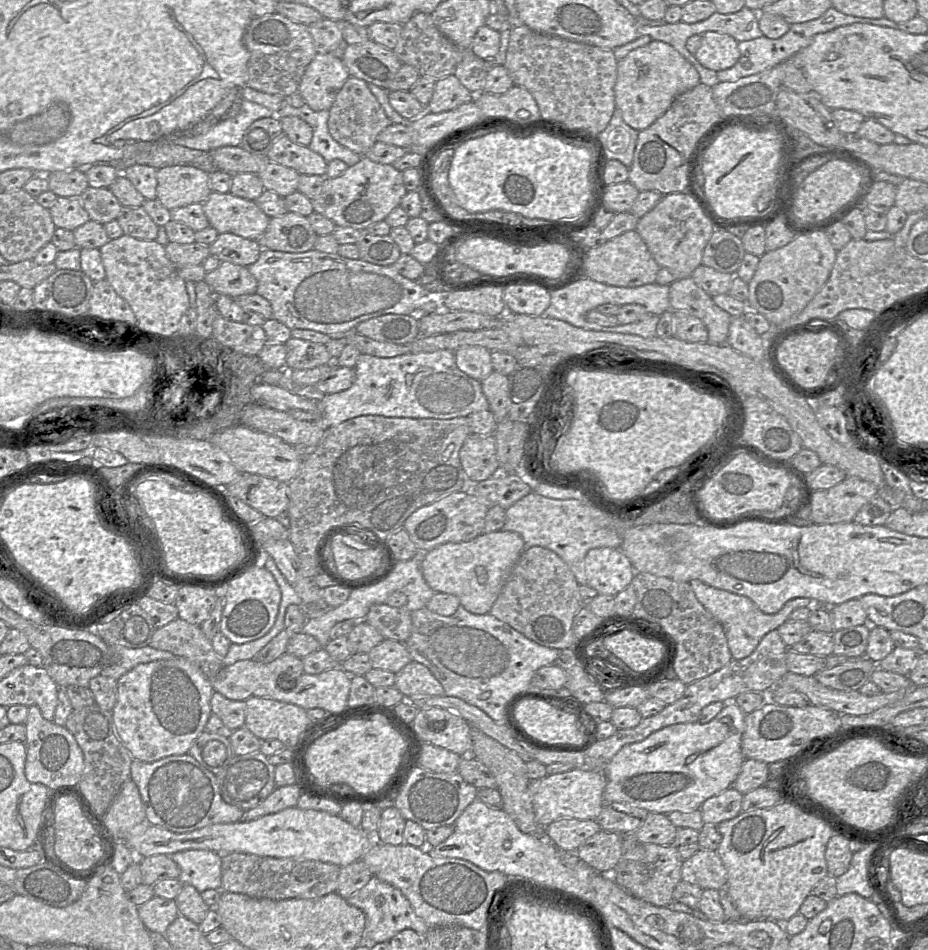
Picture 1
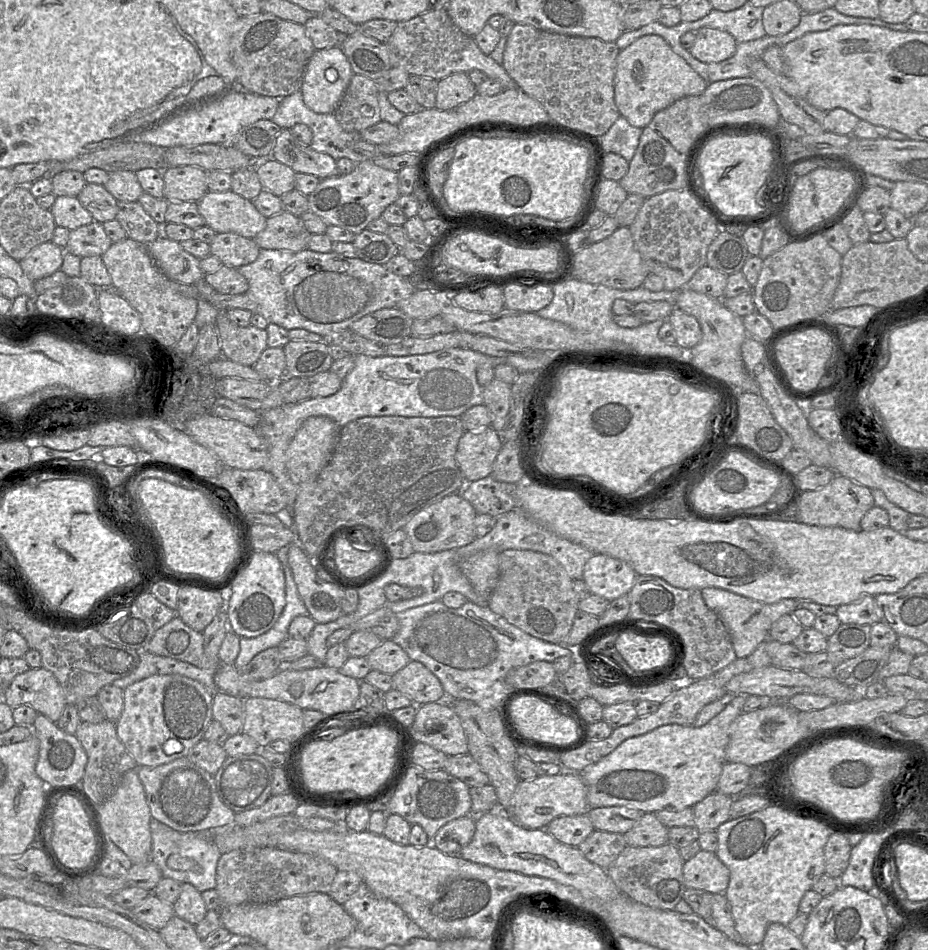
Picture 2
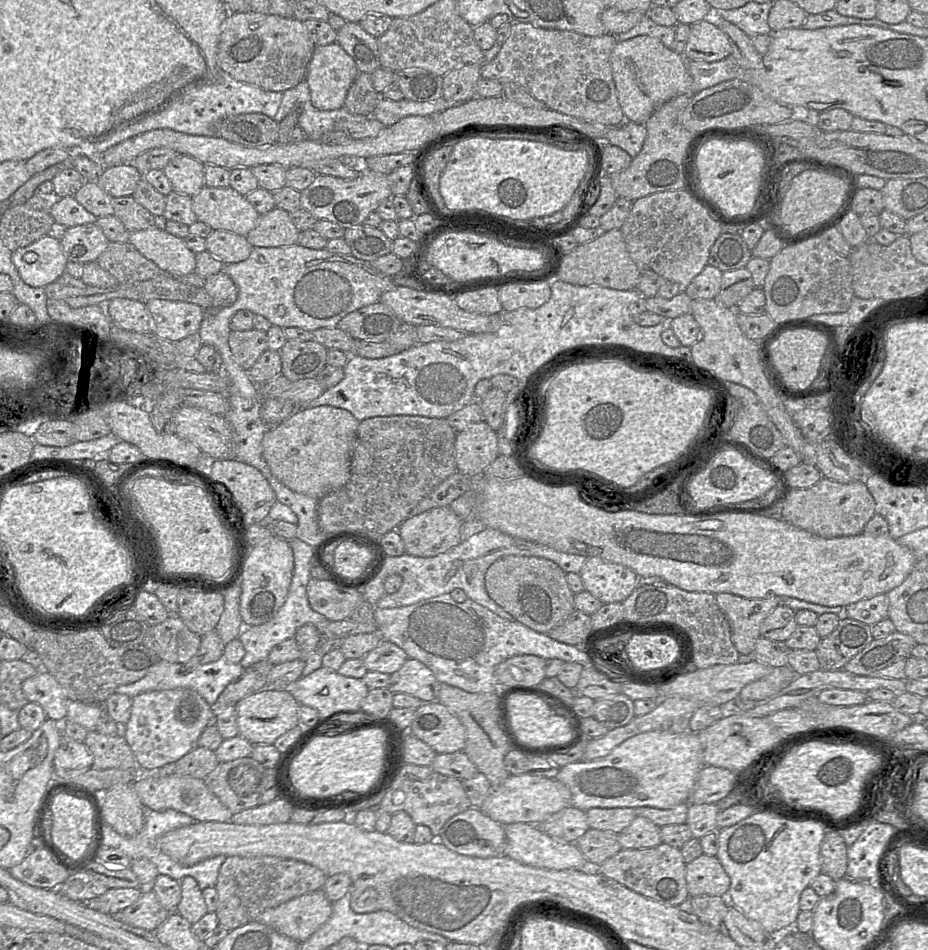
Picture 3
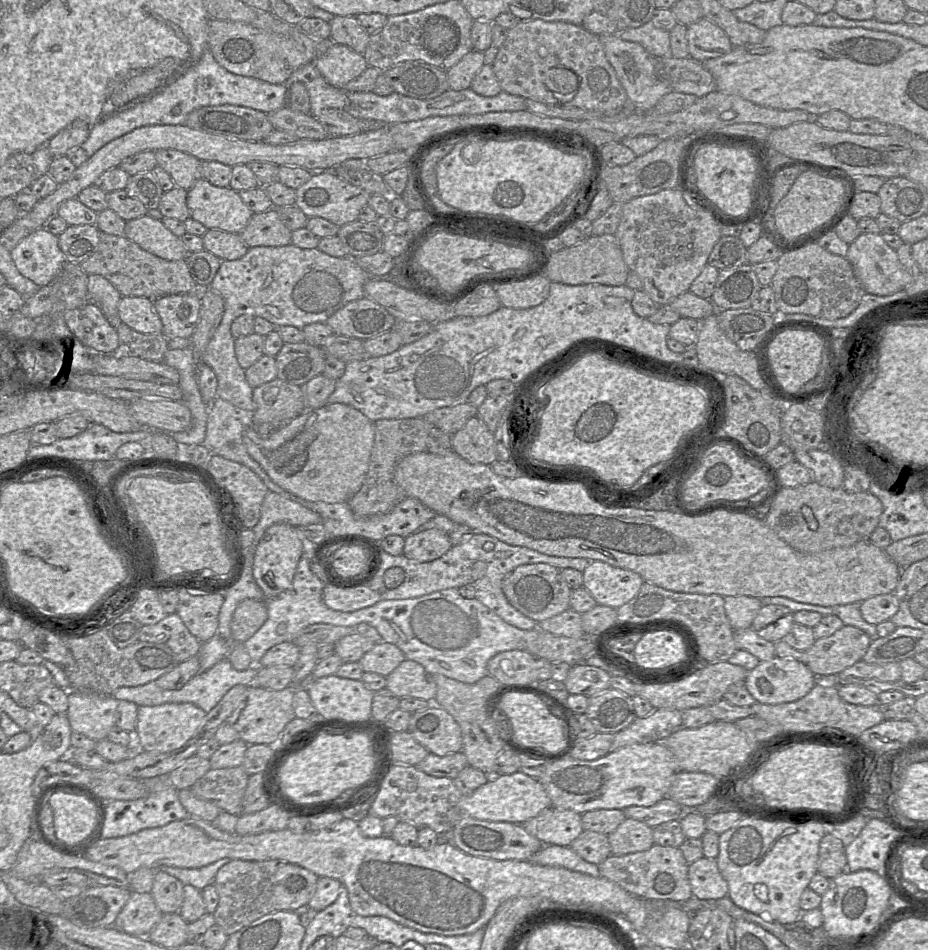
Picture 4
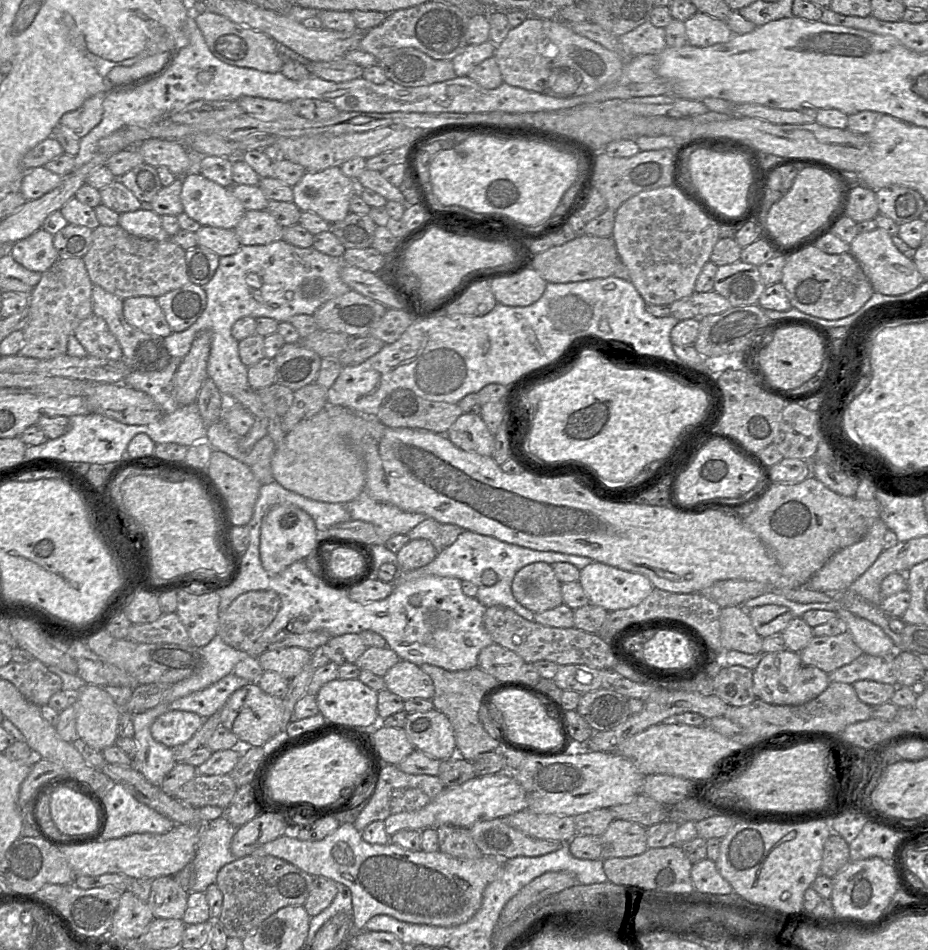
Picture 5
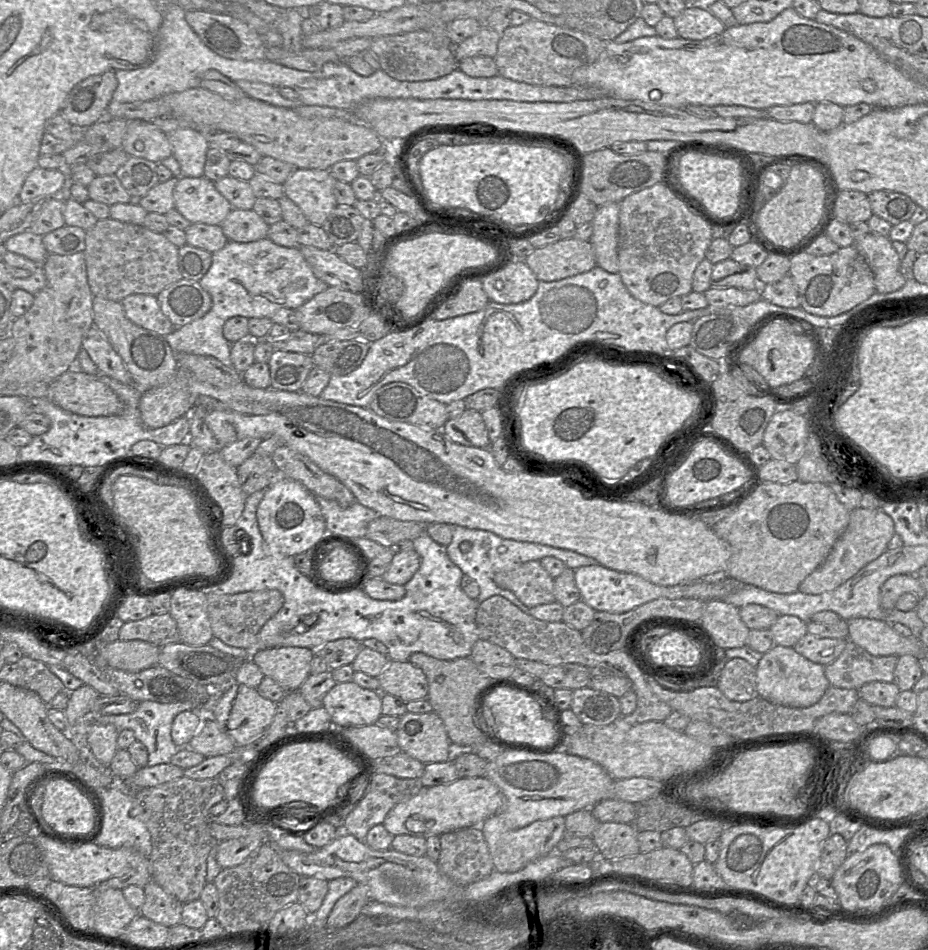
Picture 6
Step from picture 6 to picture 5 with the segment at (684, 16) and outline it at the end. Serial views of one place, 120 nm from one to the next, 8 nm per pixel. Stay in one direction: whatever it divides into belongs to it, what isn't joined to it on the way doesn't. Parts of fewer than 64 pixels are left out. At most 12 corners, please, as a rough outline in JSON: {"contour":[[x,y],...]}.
{"contour":[[698,11],[684,25],[688,44],[706,48],[734,35],[724,21]]}

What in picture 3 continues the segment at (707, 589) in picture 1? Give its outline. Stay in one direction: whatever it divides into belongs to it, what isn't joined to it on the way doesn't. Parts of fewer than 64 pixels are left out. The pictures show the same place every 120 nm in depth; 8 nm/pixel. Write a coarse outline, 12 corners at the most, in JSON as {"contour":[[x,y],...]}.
{"contour":[[715,595],[741,655],[752,655],[780,596]]}

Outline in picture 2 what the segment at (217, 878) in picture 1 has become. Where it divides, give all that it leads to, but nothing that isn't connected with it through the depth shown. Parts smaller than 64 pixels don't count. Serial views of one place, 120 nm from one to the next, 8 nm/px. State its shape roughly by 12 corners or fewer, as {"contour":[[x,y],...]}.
{"contour":[[151,818],[151,860],[200,893],[216,887],[211,835]]}

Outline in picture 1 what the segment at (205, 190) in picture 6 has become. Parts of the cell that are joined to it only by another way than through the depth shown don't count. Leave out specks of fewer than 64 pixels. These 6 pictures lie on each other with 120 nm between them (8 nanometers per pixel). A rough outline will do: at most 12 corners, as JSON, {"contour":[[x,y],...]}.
{"contour":[[212,191],[210,226],[258,240],[270,221],[255,201]]}

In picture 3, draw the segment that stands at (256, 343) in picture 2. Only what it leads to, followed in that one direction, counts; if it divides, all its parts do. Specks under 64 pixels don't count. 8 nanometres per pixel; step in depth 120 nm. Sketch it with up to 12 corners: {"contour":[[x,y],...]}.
{"contour":[[232,330],[229,347],[248,371],[267,347],[267,331]]}

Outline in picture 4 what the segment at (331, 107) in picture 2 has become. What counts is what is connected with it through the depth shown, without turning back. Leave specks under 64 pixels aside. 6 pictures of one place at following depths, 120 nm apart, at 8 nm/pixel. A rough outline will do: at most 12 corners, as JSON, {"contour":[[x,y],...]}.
{"contour":[[333,43],[314,64],[340,89],[369,66],[363,54]]}

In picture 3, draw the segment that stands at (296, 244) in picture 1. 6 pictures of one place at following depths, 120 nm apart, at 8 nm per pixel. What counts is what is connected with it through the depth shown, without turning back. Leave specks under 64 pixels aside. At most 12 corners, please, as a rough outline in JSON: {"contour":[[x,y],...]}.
{"contour":[[290,212],[260,215],[246,238],[253,247],[297,244]]}

